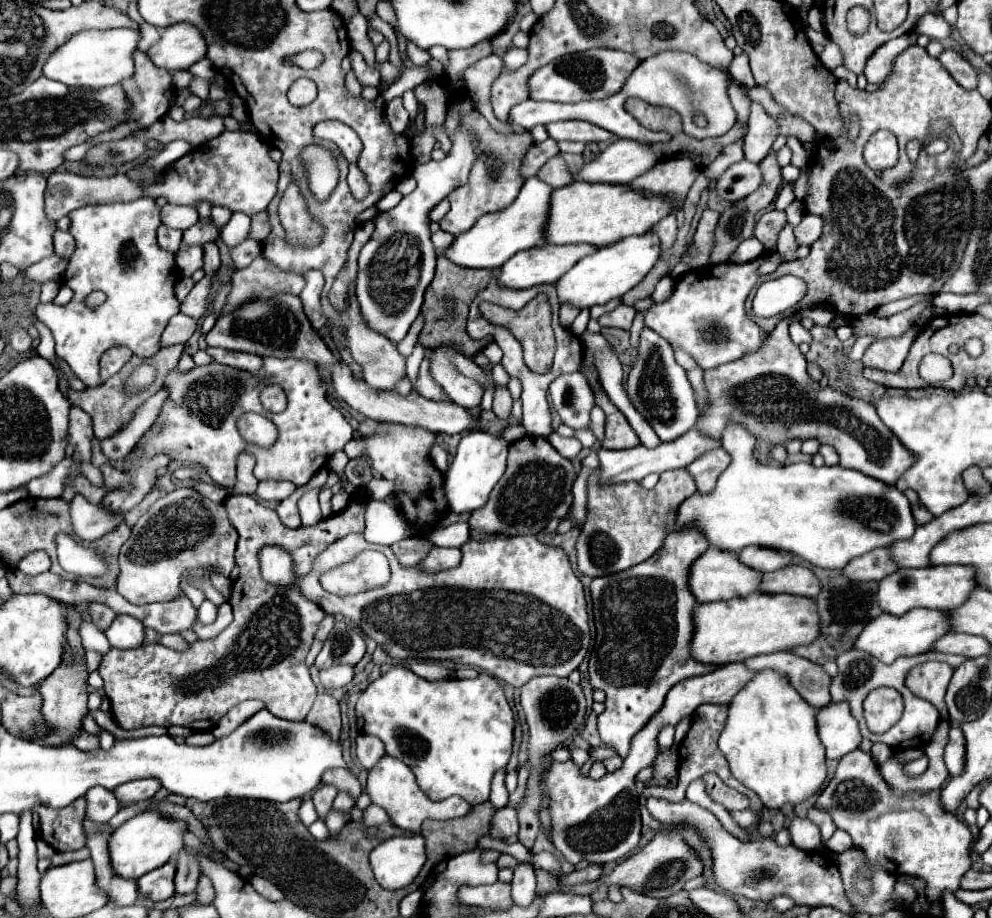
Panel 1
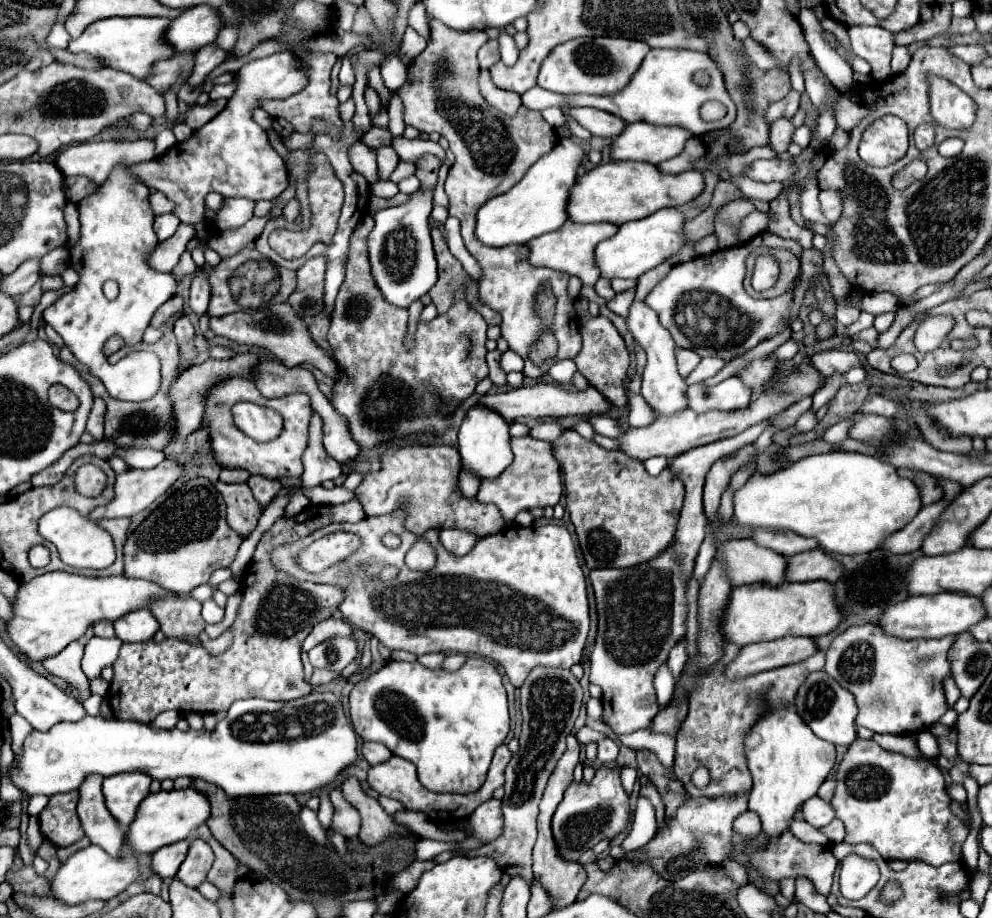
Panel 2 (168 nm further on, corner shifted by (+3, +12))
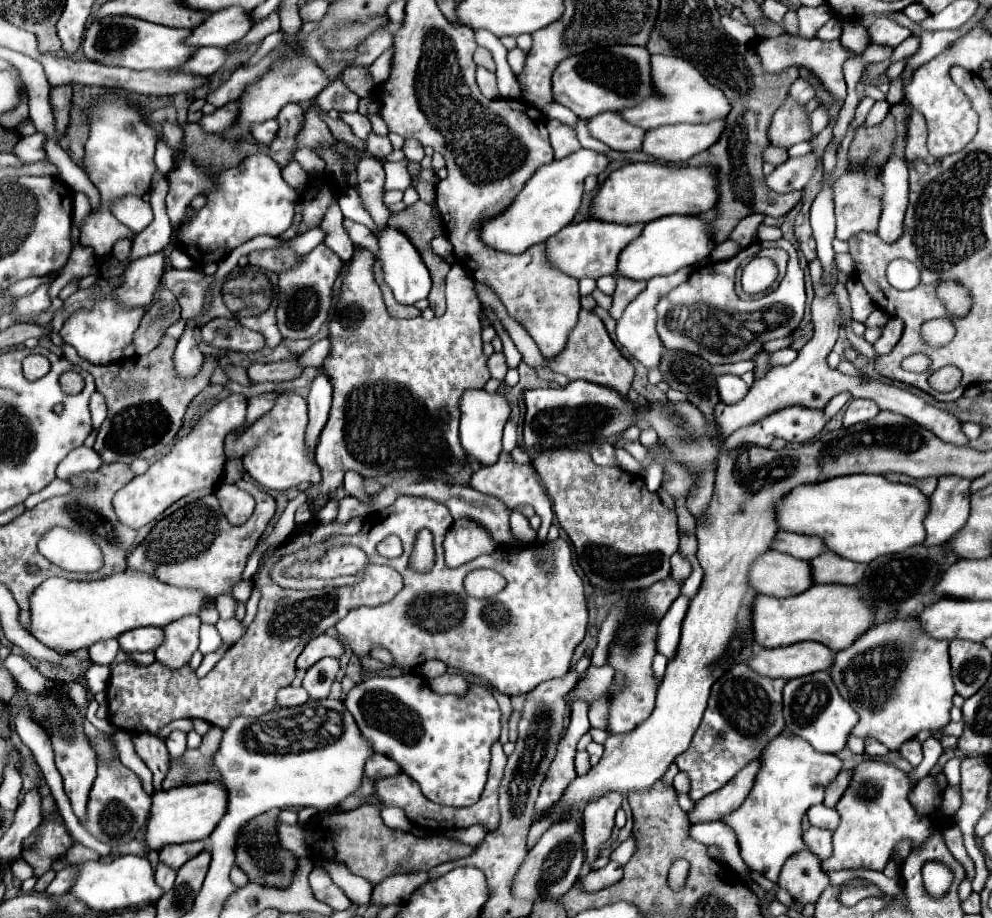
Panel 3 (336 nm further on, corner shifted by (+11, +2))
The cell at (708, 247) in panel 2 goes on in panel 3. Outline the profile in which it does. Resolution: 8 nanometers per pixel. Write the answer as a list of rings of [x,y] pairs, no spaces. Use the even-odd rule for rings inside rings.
[[[725,240],[725,242],[717,244],[717,248],[711,252],[710,258],[713,262],[729,260],[729,258],[733,258],[735,254],[739,254],[741,250],[743,250],[743,248],[737,246],[737,242],[733,242],[733,240]]]

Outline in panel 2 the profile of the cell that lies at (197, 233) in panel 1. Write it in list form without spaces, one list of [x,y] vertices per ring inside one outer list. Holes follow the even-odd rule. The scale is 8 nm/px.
[[[179,224],[177,232],[165,240],[159,242],[155,252],[149,254],[149,266],[157,268],[159,272],[171,272],[175,268],[175,264],[179,262],[179,256],[185,252],[187,242],[195,236],[195,226],[193,224]]]

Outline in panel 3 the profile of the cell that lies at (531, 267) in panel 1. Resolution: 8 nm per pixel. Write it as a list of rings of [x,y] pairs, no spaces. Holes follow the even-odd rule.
[[[597,218],[571,222],[559,234],[555,234],[547,240],[547,258],[555,268],[559,268],[561,272],[565,272],[577,280],[585,278],[585,276],[595,278],[595,280],[601,276],[613,276],[617,270],[617,258],[619,258],[621,250],[631,242],[633,236],[639,236],[641,228],[645,228],[645,226],[611,224],[605,220],[597,220]]]

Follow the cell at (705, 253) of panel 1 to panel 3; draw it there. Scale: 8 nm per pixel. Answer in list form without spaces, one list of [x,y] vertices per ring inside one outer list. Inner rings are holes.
[[[751,214],[747,218],[743,218],[731,232],[731,240],[739,242],[743,248],[747,248],[749,244],[753,244],[757,240],[757,228],[759,224],[765,220],[765,214]]]

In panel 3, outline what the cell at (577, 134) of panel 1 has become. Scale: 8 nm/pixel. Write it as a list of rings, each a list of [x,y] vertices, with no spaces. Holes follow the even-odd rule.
[[[603,112],[587,122],[591,136],[607,144],[611,150],[619,152],[637,152],[641,150],[641,138],[645,130],[621,120],[619,112]]]

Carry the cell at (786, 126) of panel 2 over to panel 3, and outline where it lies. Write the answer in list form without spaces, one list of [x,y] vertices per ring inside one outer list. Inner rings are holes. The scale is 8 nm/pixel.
[[[785,98],[785,102],[773,114],[773,122],[769,128],[769,140],[775,146],[789,148],[795,142],[813,140],[813,132],[809,130],[809,114],[805,104],[793,102],[793,98]]]

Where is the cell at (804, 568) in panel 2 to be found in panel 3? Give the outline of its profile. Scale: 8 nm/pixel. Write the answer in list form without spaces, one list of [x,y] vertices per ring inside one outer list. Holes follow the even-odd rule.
[[[829,550],[811,560],[813,580],[817,584],[857,584],[861,582],[861,574],[865,574],[865,566],[869,564],[851,562]]]

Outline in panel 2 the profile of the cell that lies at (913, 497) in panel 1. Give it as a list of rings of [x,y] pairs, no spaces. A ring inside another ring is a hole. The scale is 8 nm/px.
[[[901,468],[901,470],[897,470],[897,472],[899,472],[901,476],[905,476],[905,478],[909,478],[909,480],[919,488],[923,506],[935,504],[935,502],[939,502],[939,500],[943,498],[943,492],[941,492],[941,488],[937,486],[937,480],[935,480],[933,476],[923,474],[923,472],[917,472],[917,470],[905,470],[905,468]]]

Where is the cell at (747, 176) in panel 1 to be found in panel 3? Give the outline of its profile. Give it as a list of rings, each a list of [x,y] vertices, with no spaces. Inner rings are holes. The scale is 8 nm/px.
[[[813,152],[789,158],[783,166],[775,168],[773,174],[765,178],[767,186],[775,192],[793,192],[793,190],[803,190],[805,184],[813,178],[817,166],[817,158]]]

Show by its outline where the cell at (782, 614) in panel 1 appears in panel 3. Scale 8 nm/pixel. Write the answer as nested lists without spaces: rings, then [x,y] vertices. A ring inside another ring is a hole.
[[[815,584],[803,594],[789,598],[757,596],[753,604],[753,630],[755,642],[765,648],[783,648],[795,642],[813,640],[829,646],[833,652],[851,646],[873,624],[873,606],[861,598],[857,586]]]

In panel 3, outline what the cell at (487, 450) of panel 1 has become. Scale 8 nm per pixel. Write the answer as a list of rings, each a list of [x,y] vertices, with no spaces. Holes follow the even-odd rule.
[[[483,388],[481,390],[465,390],[465,394],[461,396],[461,402],[459,402],[459,408],[461,408],[459,436],[461,436],[461,444],[463,444],[465,452],[471,458],[479,460],[483,466],[495,464],[501,454],[503,426],[511,414],[511,406],[509,406],[507,398],[499,392],[487,392]]]

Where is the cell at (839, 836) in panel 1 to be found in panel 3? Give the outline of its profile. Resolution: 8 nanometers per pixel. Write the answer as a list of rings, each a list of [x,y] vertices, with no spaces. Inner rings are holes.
[[[811,826],[805,834],[803,834],[803,842],[807,844],[807,848],[819,856],[819,860],[827,860],[833,854],[833,846],[831,846],[831,830],[821,830],[817,826]]]

